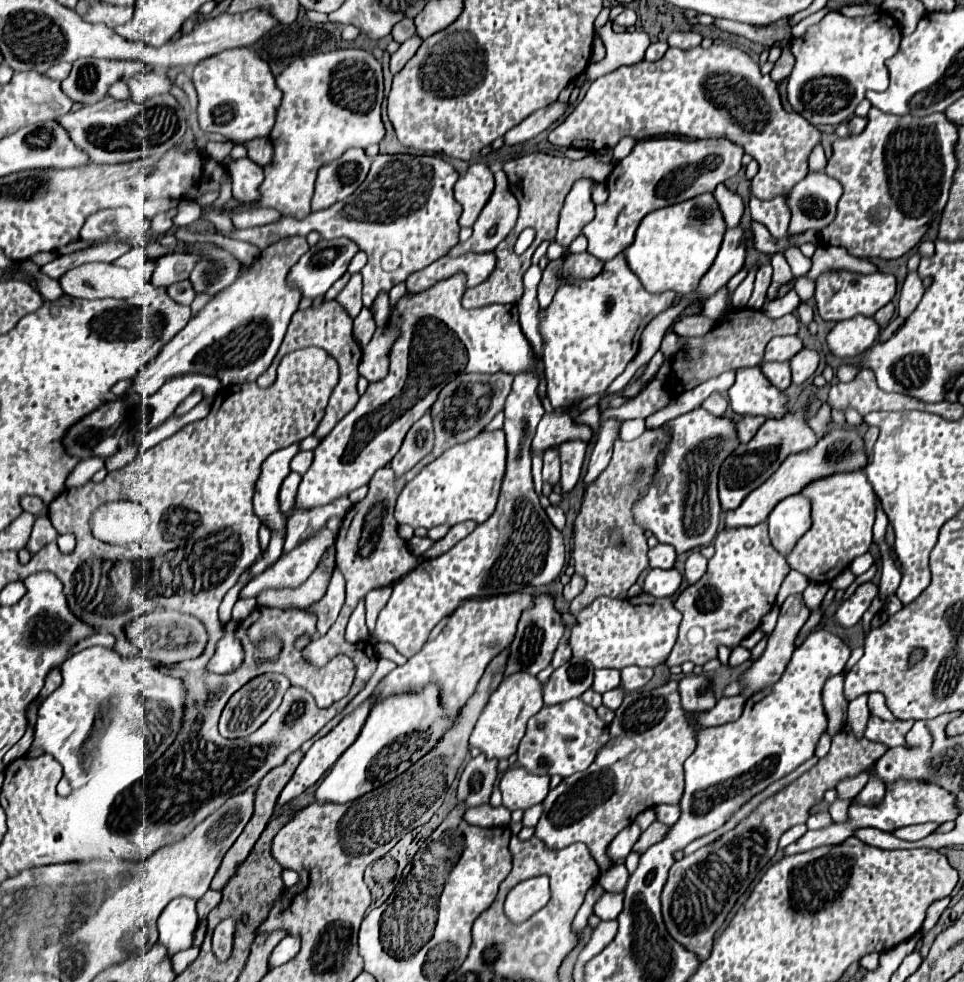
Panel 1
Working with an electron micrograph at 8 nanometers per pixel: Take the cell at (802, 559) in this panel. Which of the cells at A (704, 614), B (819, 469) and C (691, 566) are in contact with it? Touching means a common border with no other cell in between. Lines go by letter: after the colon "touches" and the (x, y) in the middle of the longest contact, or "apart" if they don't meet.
A: touches (787, 563)
B: touches (830, 475)
C: apart

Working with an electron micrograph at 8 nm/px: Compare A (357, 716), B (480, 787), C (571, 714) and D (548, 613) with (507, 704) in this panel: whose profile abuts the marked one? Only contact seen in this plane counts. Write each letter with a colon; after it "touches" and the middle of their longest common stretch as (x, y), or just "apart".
A: apart
B: touches (486, 756)
C: touches (526, 726)
D: touches (521, 671)

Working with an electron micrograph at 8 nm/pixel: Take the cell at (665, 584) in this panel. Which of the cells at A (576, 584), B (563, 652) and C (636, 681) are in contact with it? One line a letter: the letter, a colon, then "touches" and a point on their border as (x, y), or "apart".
A: apart
B: apart
C: apart

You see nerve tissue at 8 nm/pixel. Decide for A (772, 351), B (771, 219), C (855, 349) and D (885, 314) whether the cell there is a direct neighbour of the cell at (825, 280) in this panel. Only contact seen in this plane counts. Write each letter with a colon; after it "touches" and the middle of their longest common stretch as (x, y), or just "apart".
A: apart
B: apart
C: touches (854, 316)
D: touches (881, 307)

